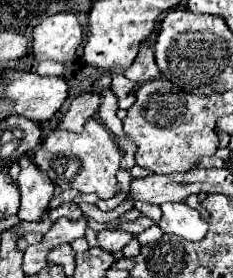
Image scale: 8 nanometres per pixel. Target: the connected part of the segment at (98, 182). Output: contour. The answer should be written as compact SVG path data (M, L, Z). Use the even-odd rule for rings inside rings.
M95 117L87 119L83 133L65 131L55 127L47 133L41 147L33 153L33 161L49 175L49 179L61 189L77 189L81 193L97 193L101 199L109 199L117 193L115 173L121 165L123 153L115 143L113 133Z

